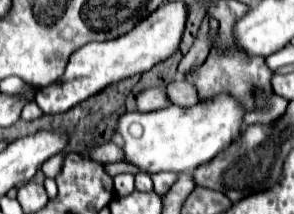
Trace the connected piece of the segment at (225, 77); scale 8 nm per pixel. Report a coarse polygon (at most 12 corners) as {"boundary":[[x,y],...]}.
{"boundary":[[208,57],[188,75],[202,101],[214,93],[270,91],[264,57]]}

